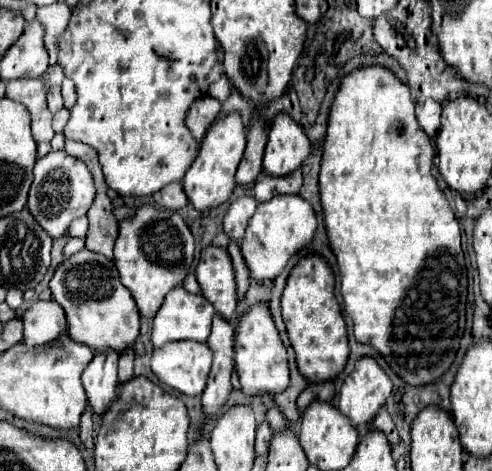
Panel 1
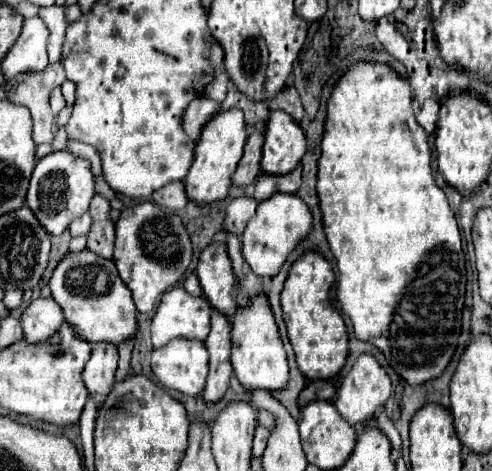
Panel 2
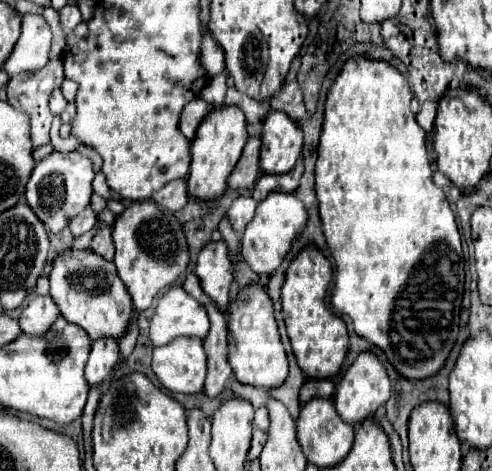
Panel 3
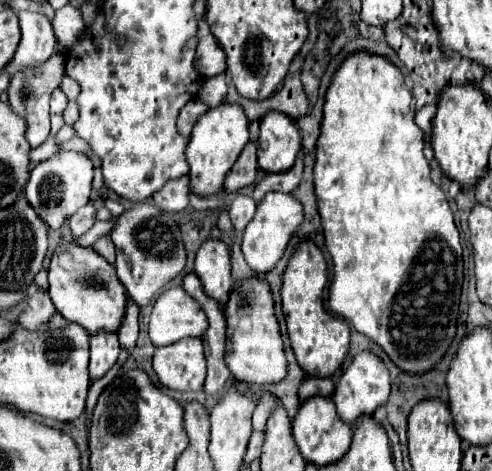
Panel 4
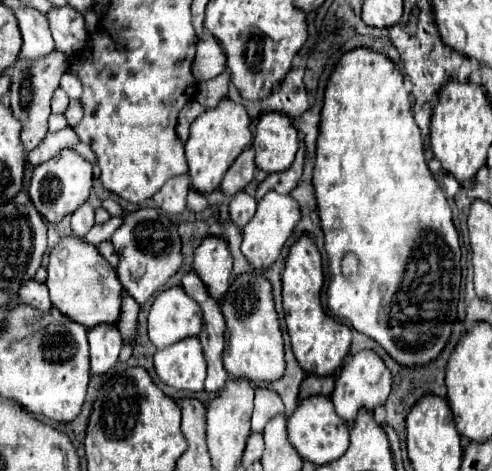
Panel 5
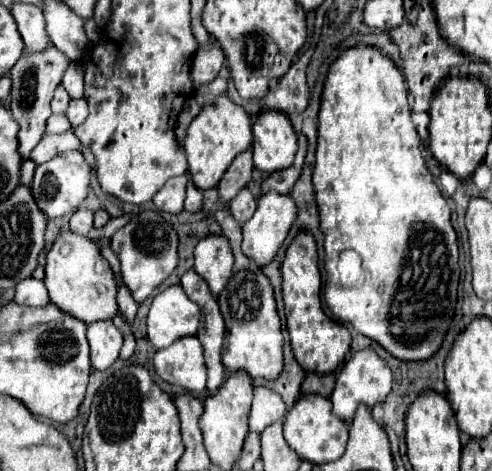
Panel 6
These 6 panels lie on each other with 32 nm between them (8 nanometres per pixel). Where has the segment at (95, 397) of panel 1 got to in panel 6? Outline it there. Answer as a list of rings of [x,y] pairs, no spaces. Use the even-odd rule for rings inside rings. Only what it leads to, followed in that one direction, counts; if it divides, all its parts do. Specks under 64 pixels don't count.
[[[102,320],[102,322],[92,322],[88,326],[88,344],[90,344],[90,358],[92,358],[92,368],[96,370],[106,370],[112,366],[122,348],[122,334],[114,326],[112,320]]]

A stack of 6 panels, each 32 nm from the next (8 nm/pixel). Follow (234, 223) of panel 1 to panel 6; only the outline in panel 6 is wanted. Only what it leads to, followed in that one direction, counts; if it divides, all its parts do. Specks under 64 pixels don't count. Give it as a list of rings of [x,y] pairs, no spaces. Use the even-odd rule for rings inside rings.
[[[244,188],[244,190],[230,202],[230,210],[232,210],[232,216],[234,216],[240,224],[244,224],[244,222],[254,214],[254,210],[256,210],[256,196],[254,196],[248,188]]]

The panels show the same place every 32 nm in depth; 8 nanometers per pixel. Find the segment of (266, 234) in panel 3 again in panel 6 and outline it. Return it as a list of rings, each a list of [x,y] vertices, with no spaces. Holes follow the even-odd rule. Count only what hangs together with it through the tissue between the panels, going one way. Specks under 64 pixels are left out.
[[[268,192],[262,198],[258,198],[258,208],[254,212],[254,216],[250,220],[244,222],[242,226],[242,234],[244,234],[244,242],[242,242],[242,252],[256,262],[258,268],[266,266],[272,262],[272,258],[276,256],[278,248],[282,246],[292,222],[296,218],[296,204],[290,196],[286,194],[278,194],[278,192]]]

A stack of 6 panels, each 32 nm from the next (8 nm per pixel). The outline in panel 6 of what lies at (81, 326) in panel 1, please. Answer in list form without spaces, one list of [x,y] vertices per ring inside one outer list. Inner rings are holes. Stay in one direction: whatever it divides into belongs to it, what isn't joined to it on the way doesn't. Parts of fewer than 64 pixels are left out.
[[[60,232],[46,252],[44,284],[50,300],[64,312],[90,324],[96,320],[112,318],[118,310],[116,282],[108,262],[102,258],[96,242],[78,232]]]

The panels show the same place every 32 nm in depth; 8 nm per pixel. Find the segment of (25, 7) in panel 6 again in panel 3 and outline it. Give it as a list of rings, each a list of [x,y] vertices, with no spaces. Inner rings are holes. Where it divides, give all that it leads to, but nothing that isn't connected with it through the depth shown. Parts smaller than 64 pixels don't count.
[[[20,14],[22,36],[4,64],[8,76],[16,76],[26,70],[38,70],[50,60],[52,30],[42,14]]]

